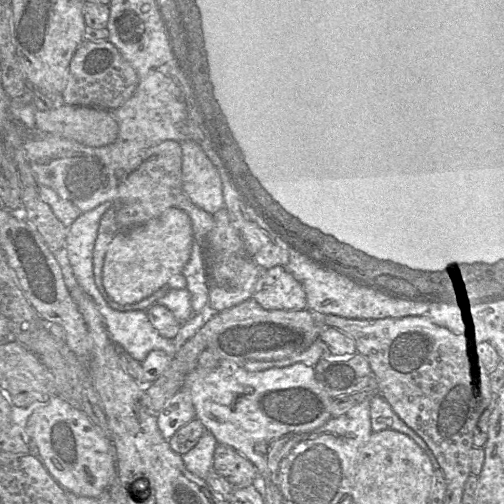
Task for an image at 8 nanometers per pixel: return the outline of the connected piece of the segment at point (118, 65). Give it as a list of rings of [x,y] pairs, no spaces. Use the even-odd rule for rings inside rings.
[[[83,40],[71,59],[69,77],[61,101],[73,106],[113,110],[130,99],[137,85],[136,71],[111,42]]]

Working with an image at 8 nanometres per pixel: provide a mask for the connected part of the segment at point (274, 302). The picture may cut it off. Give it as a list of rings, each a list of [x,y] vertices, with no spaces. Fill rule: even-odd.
[[[287,271],[269,287],[261,287],[252,297],[265,310],[301,311],[307,309],[302,285]]]

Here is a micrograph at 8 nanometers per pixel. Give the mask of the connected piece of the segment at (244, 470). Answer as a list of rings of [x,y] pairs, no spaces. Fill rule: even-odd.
[[[224,444],[215,448],[213,469],[235,488],[250,486],[258,477],[256,467],[247,458]]]

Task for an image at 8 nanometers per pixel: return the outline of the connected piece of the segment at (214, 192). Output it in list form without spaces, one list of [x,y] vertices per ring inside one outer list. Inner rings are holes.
[[[187,140],[179,144],[183,193],[194,205],[214,215],[224,207],[220,175],[197,143]]]

